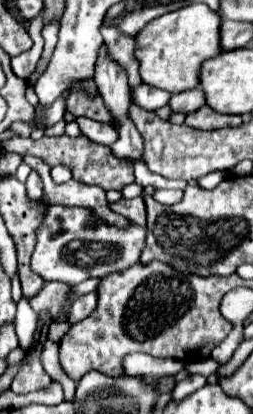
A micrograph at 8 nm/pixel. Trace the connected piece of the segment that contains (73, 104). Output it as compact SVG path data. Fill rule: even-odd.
M74 79L68 87L68 97L66 97L66 111L72 113L74 117L88 117L100 123L110 123L112 127L118 127L118 119L108 111L104 105L100 93L88 95L82 91L82 79Z

